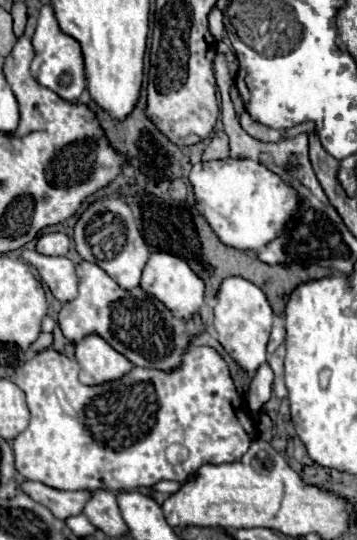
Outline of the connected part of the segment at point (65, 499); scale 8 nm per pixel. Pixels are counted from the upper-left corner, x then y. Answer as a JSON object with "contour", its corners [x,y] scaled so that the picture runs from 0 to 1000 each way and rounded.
{"contour":[[[59,891],[53,906],[76,913],[87,924],[109,928],[120,939],[143,943],[154,957],[188,961],[199,954],[221,954],[249,920],[249,909],[165,909],[109,891]]]}

